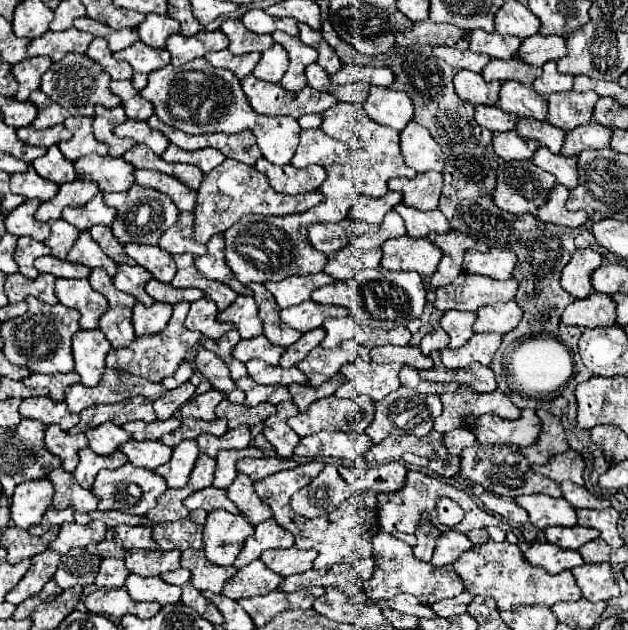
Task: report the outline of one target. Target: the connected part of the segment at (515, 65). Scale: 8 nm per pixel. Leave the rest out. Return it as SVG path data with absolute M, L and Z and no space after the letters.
M511 58L511 60L489 60L489 64L483 68L483 78L487 82L491 80L515 80L519 84L525 86L533 86L533 82L541 76L541 68L529 66L519 58Z

